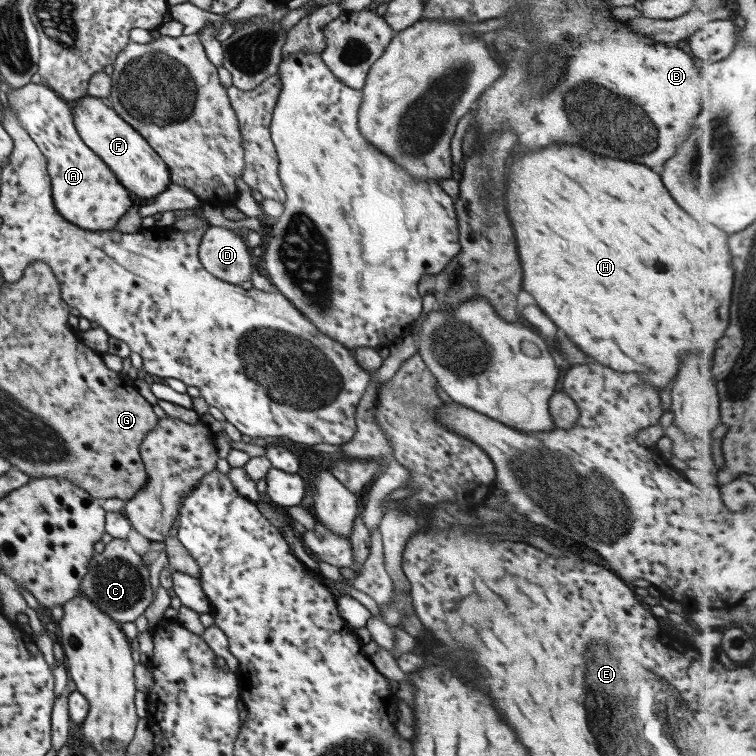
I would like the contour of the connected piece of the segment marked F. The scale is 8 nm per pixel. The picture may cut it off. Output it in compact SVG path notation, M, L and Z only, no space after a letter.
M86 94L76 100L71 112L79 139L112 171L118 182L139 200L156 197L171 184L168 166L137 131L117 116L105 100Z

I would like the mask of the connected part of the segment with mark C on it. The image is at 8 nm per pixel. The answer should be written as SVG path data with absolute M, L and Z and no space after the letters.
M115 538L104 544L102 552L95 551L92 554L76 595L85 595L89 602L93 602L93 606L118 624L135 621L144 614L154 598L149 587L148 567L131 550L125 539Z

